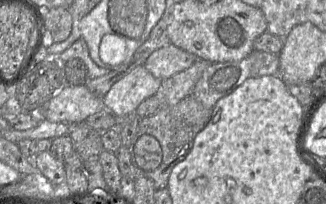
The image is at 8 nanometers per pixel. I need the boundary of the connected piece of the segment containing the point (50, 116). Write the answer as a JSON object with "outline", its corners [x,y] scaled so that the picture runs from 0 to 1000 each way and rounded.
{"outline":[[[199,417],[138,520],[135,583],[227,613],[319,529],[313,480],[288,466],[264,417]]]}

